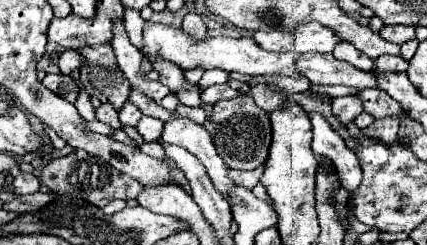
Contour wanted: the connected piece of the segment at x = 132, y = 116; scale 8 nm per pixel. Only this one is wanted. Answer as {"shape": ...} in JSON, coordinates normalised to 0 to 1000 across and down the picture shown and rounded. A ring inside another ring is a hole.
{"shape":[[[293,412],[288,445],[279,453],[279,486],[283,486],[283,510],[321,510],[321,494],[330,486],[330,453],[307,420],[307,412]]]}

